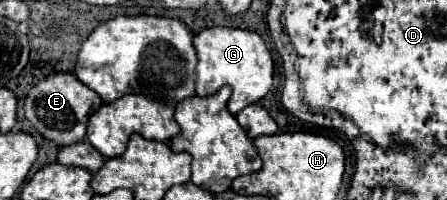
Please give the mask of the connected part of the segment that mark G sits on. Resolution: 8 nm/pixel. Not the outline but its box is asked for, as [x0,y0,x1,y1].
[194,28,274,114]

